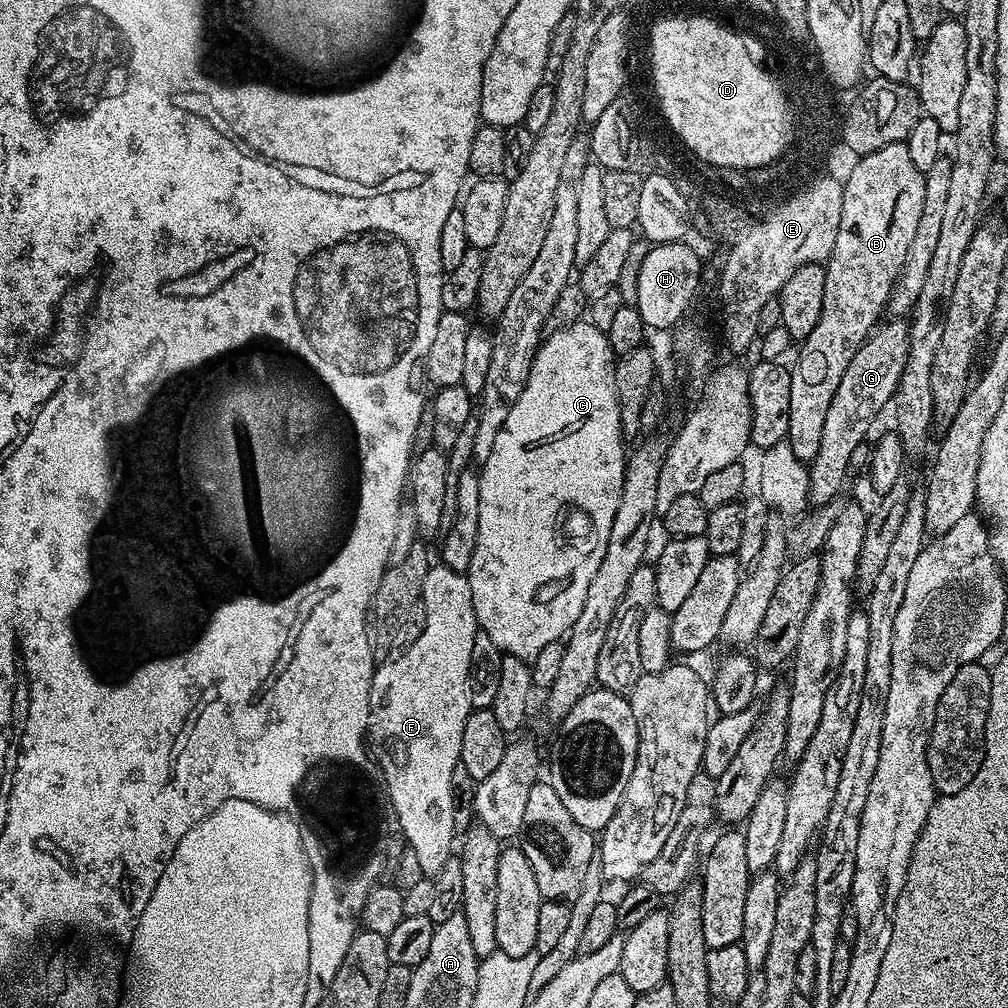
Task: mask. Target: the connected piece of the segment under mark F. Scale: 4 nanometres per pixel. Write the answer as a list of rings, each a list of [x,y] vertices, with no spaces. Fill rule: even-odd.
[[[443,564],[431,565],[423,583],[423,599],[431,605],[424,626],[416,640],[399,656],[399,663],[380,672],[373,689],[368,736],[375,759],[384,776],[388,800],[397,812],[406,844],[418,854],[425,877],[434,877],[454,852],[454,812],[450,779],[459,764],[462,733],[472,707],[472,656],[478,631],[473,610],[473,594],[465,573],[450,570]]]

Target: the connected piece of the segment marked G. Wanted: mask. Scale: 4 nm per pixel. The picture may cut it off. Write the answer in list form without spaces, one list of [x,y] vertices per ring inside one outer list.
[[[892,318],[887,322],[881,323],[854,354],[850,366],[846,366],[846,374],[842,374],[842,382],[838,382],[838,390],[834,390],[830,410],[826,410],[822,442],[818,442],[818,454],[814,454],[806,468],[808,499],[813,505],[831,505],[831,500],[843,490],[856,447],[867,438],[868,431],[872,428],[872,419],[883,408],[889,407],[902,378],[902,370],[906,370],[909,321]]]

